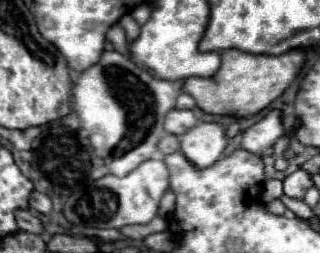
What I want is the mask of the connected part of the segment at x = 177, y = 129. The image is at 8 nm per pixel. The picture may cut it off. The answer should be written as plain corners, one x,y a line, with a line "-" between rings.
171,110
165,118
165,130
175,136
181,136
183,132
187,132
187,128
193,128
195,124
197,118
191,110

